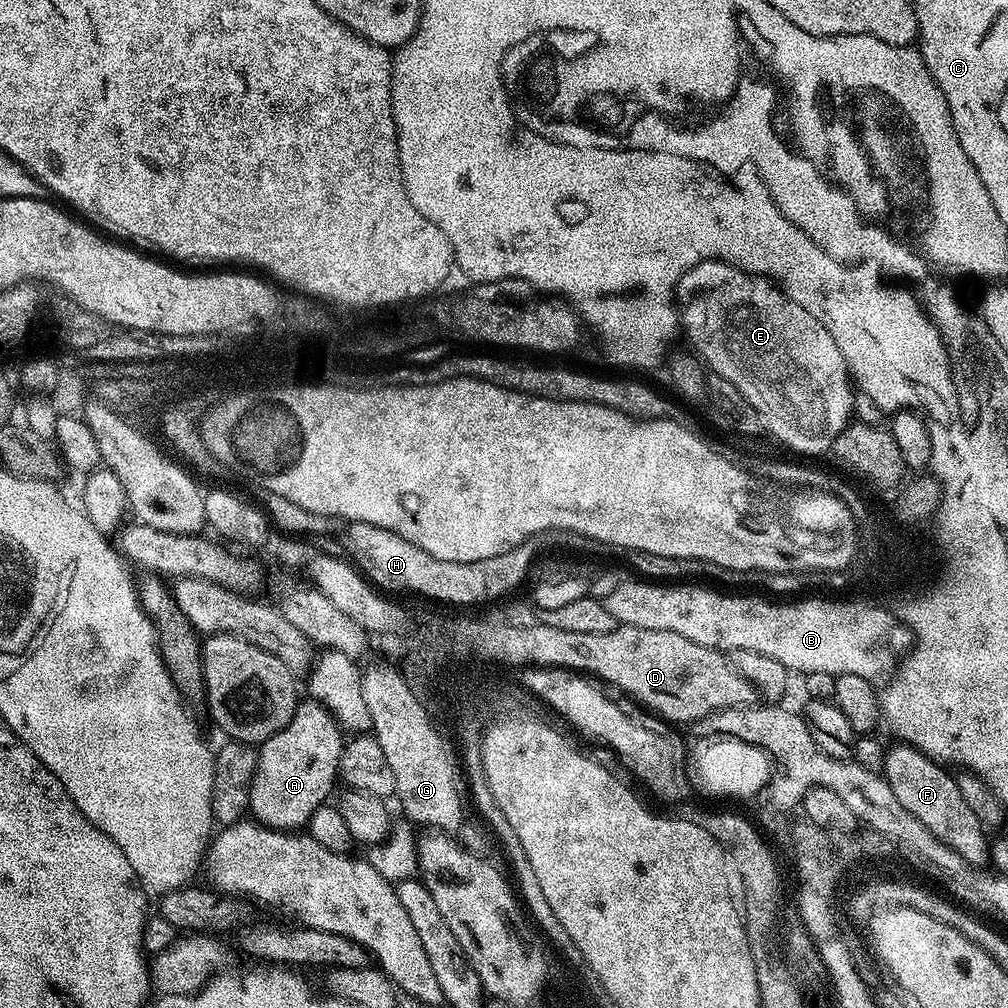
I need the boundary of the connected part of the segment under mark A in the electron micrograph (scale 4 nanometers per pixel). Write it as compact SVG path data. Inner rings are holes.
M301 699L289 724L259 745L256 773L248 795L251 819L281 832L303 829L314 810L325 807L327 800L324 799L338 784L345 743L342 729L332 713L314 699Z

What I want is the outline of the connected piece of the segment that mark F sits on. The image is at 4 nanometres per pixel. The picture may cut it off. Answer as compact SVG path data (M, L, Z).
M900 742L885 753L882 774L894 790L895 797L914 818L934 834L946 846L959 854L965 865L988 864L990 860L990 840L984 837L986 828L977 815L966 804L956 784L957 777L945 767L908 744Z

